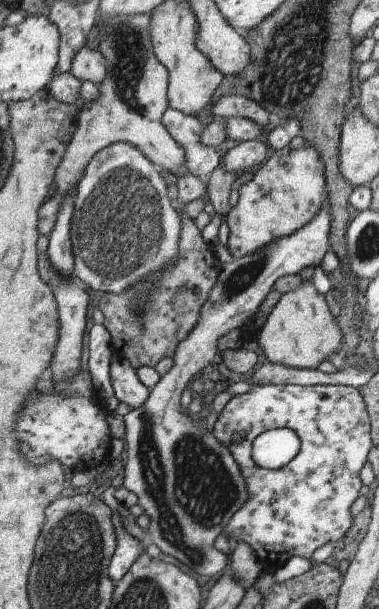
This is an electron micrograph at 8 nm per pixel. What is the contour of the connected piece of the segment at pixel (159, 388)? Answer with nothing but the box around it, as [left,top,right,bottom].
[122,205,331,577]

